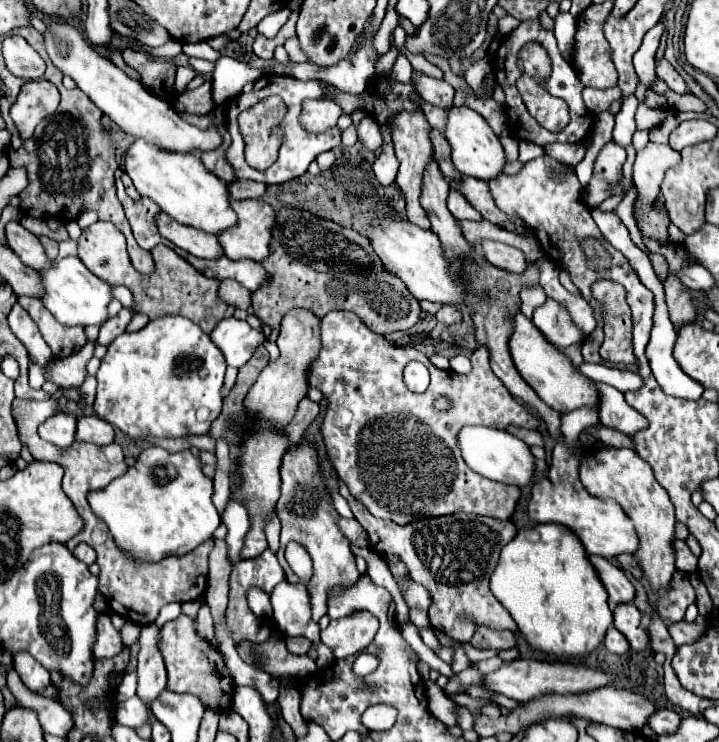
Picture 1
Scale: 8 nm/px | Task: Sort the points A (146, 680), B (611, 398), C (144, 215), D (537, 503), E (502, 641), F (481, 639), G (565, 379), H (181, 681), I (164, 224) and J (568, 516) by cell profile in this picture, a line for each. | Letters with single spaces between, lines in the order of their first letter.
A
B
C
D J
E F
G
H
I

